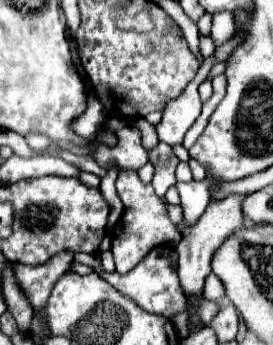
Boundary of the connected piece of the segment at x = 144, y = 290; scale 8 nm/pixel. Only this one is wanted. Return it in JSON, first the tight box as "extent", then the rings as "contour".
{"extent":[96,246,186,318],"contour":[[[156,246],[148,252],[148,256],[144,256],[144,260],[140,260],[140,264],[136,268],[132,268],[128,274],[108,274],[104,276],[104,270],[96,270],[96,274],[102,280],[108,280],[108,284],[116,286],[118,292],[124,292],[124,296],[128,296],[130,300],[134,300],[136,304],[140,304],[140,308],[144,308],[150,314],[160,314],[164,318],[174,318],[180,310],[186,310],[186,302],[184,302],[184,294],[182,288],[178,284],[178,274],[172,270],[170,266],[170,248],[168,246]]]}

